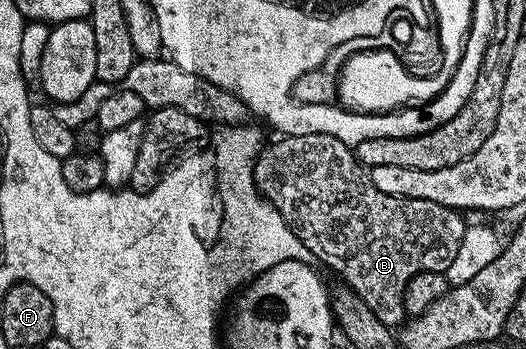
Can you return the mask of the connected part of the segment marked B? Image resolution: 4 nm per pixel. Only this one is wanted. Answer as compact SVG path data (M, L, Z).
M291 134L278 139L274 146L266 145L253 163L253 180L258 191L272 202L314 259L326 262L385 326L400 326L407 318L403 296L411 276L424 270L446 270L455 260L459 244L463 244L466 219L461 219L464 217L451 207L431 200L411 200L379 192L371 184L366 167L357 161L356 153L335 136Z

